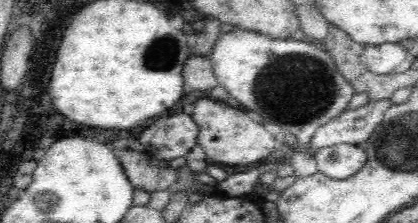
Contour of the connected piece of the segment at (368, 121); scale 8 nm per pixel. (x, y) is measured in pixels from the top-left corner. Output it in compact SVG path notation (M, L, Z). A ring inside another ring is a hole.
M390 99L370 101L357 109L348 109L327 124L320 126L309 144L314 149L332 146L334 143L366 142L379 126L384 112L393 104Z

